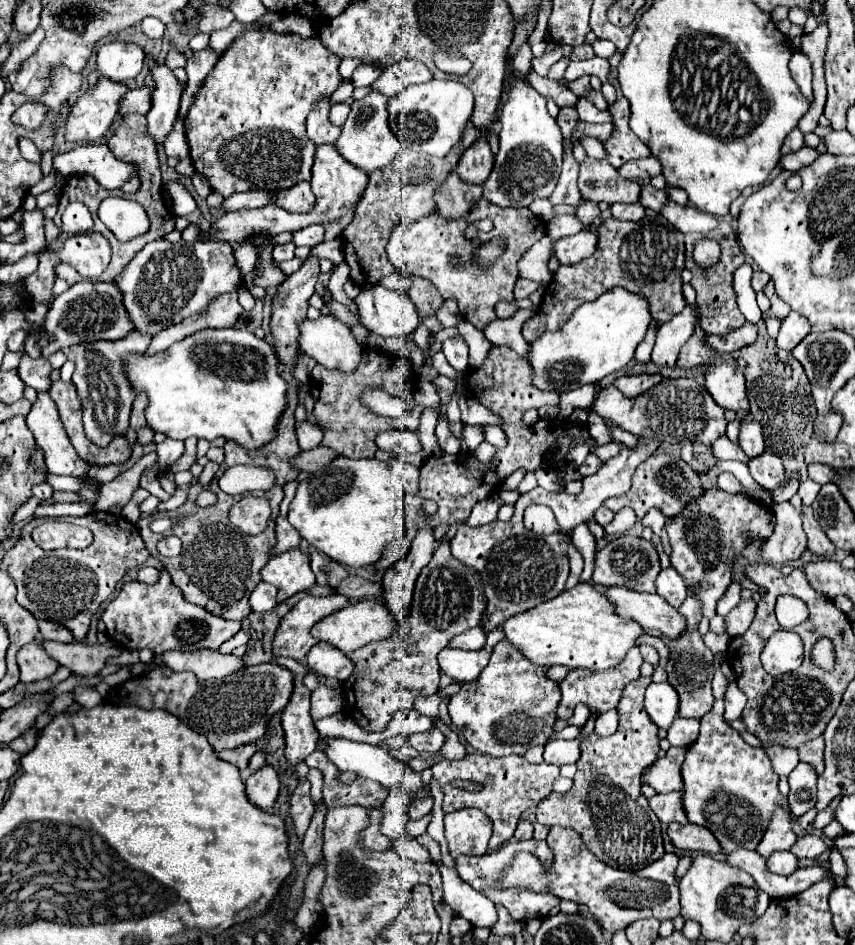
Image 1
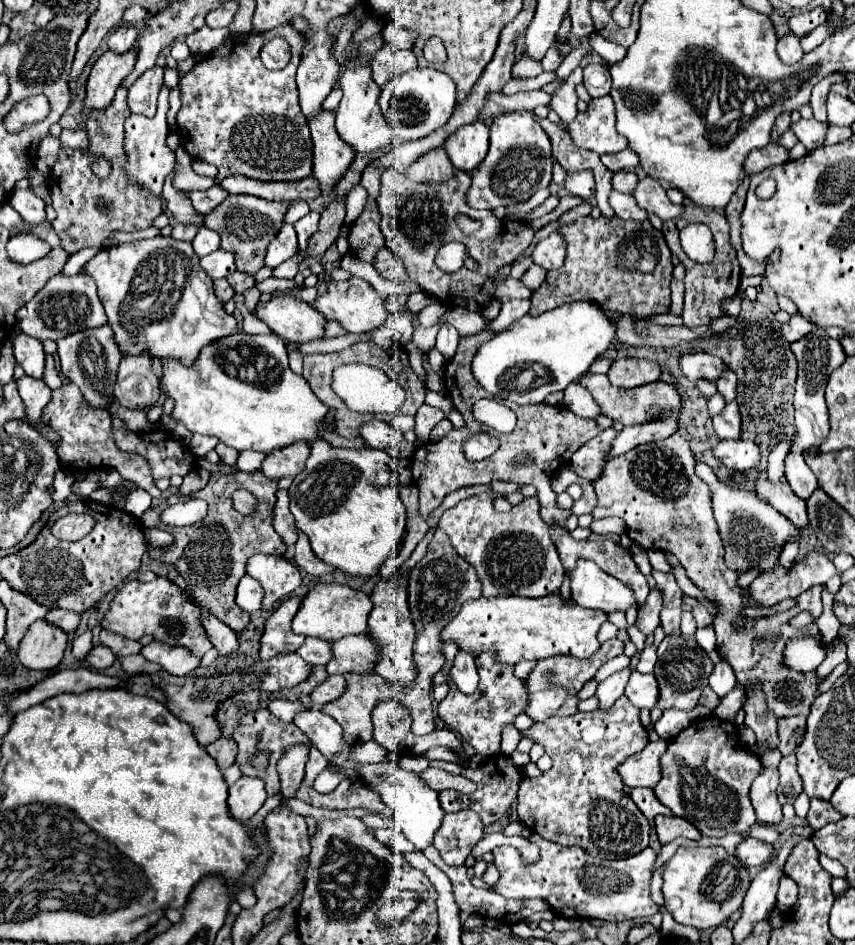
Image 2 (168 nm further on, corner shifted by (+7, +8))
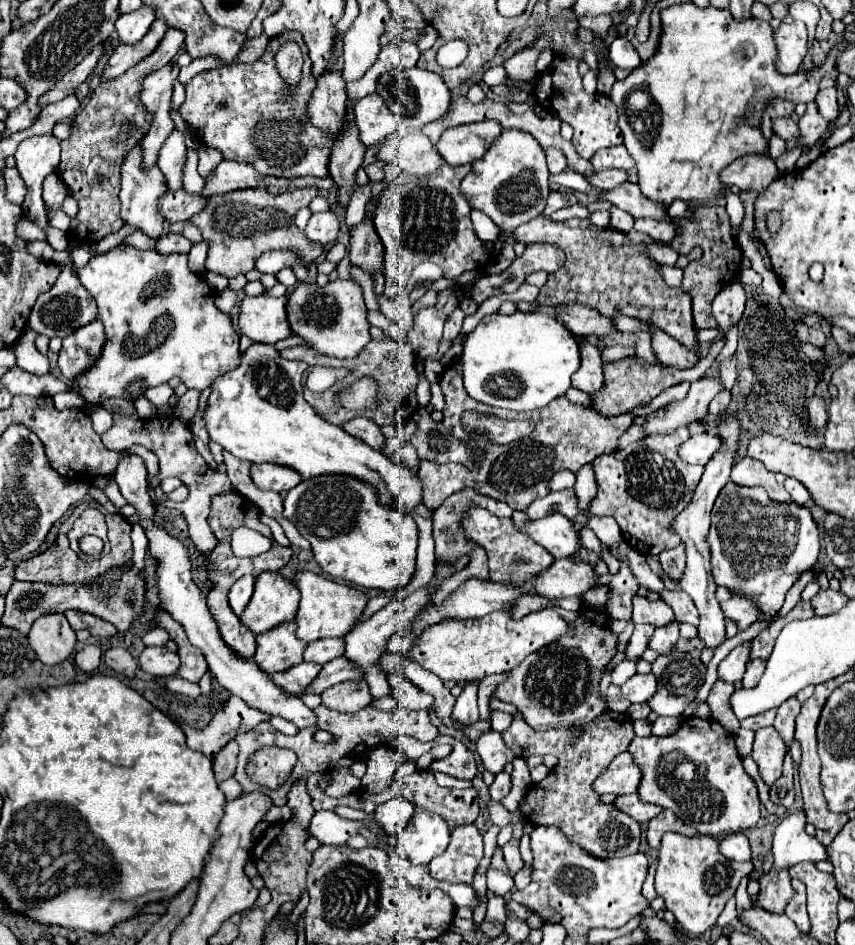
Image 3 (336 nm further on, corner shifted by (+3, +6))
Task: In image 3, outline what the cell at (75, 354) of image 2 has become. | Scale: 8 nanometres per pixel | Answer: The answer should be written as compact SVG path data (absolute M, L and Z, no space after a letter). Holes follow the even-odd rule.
M93 320L87 326L77 328L73 334L63 338L63 348L59 352L59 368L67 380L77 378L87 370L101 352L105 344L105 332L101 320Z

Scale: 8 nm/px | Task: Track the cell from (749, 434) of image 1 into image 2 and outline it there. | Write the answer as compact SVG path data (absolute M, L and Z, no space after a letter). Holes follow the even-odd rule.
M729 402L719 416L713 418L713 428L721 440L741 438L741 414L737 402Z

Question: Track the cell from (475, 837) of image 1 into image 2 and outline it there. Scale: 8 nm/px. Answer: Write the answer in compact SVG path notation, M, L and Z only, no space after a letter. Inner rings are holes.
M461 810L443 818L433 846L441 852L449 866L459 866L467 860L473 846L483 838L483 824L477 812Z

